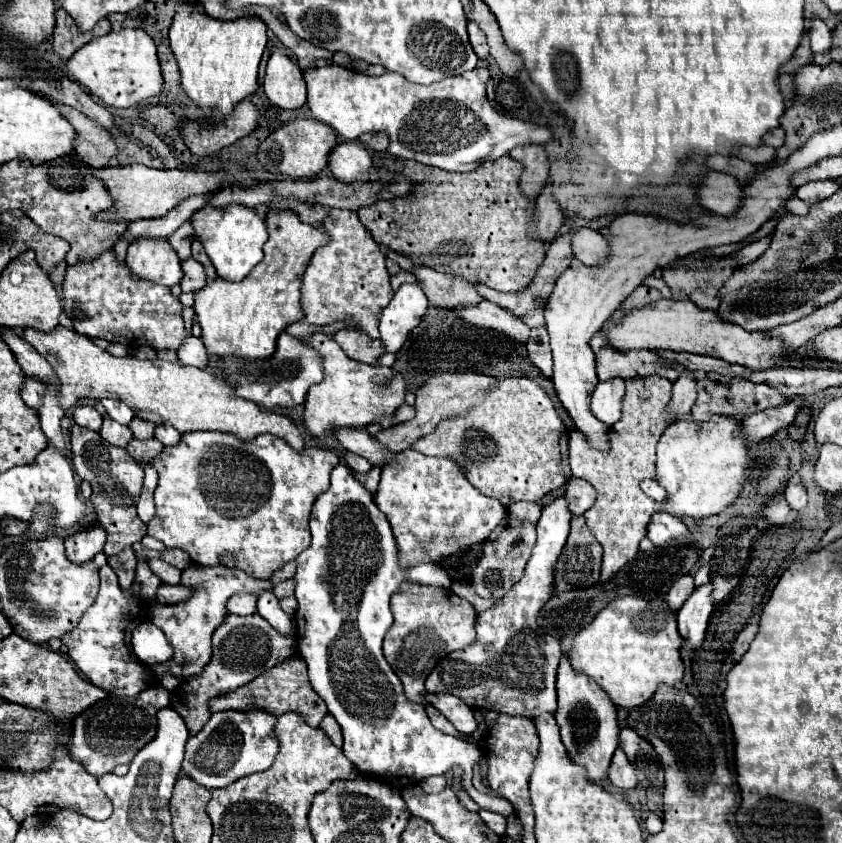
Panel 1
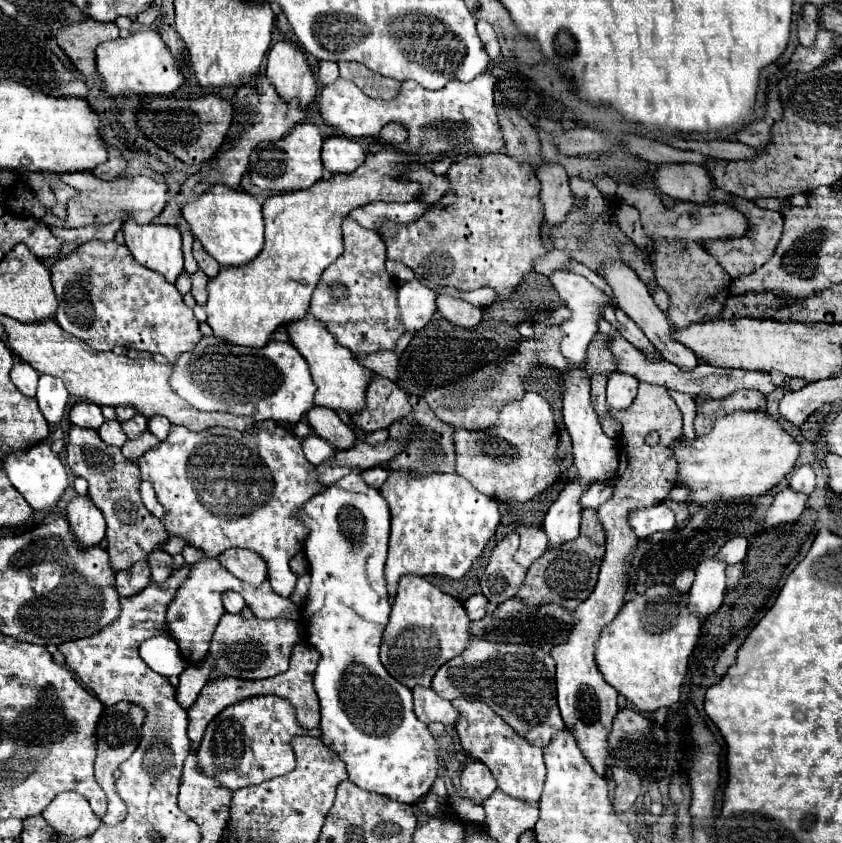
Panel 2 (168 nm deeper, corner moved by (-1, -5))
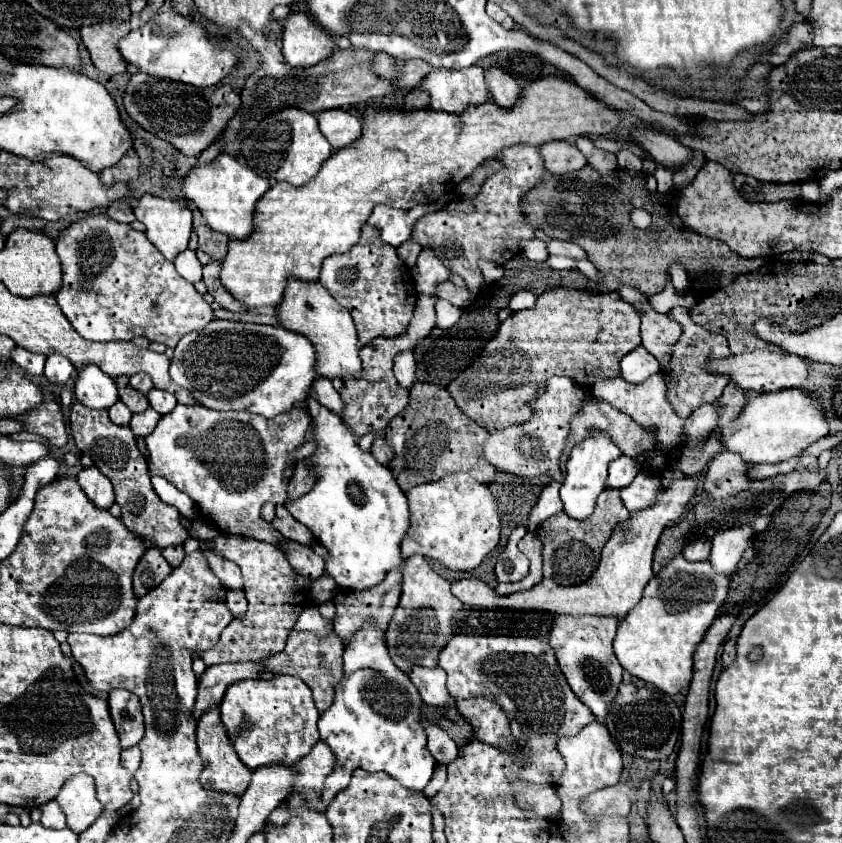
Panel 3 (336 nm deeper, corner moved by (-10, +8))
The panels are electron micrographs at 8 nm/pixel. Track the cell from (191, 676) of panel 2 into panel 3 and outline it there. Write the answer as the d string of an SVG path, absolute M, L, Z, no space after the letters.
M222 533L216 539L212 539L212 549L218 555L234 561L242 569L244 591L248 597L248 611L244 619L230 621L230 625L222 631L220 641L216 643L214 649L202 653L206 667L216 663L238 663L238 661L258 663L284 651L288 633L294 631L300 611L304 611L304 607L316 605L316 601L310 595L310 589L296 587L296 579L290 563L286 561L284 553L272 543L248 539L242 535L238 537L238 535Z

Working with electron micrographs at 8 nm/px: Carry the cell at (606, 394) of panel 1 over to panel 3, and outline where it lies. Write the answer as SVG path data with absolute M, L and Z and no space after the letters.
M636 347L620 361L620 373L630 383L646 381L650 375L658 371L660 371L660 363L646 347Z

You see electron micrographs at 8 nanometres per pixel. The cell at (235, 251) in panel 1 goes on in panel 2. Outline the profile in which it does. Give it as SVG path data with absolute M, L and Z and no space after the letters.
M213 186L201 198L185 204L183 218L191 226L195 238L201 240L203 248L209 256L213 256L221 266L239 268L241 264L249 264L263 250L263 218L261 218L261 202L247 192L231 190L227 186Z

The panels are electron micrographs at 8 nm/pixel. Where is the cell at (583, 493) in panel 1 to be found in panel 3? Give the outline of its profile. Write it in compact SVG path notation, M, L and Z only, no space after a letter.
M620 455L616 461L610 463L608 469L608 487L610 489L622 489L634 481L638 475L638 463L632 457Z

